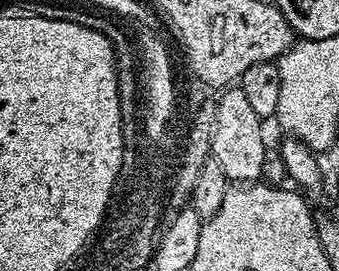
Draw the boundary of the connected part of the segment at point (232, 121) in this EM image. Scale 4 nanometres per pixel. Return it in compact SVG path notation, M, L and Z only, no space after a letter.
M240 87L224 88L218 94L217 102L210 156L221 165L228 182L258 182L262 178L262 164L265 163L265 153L269 148L268 142L263 142L264 122L253 111Z

